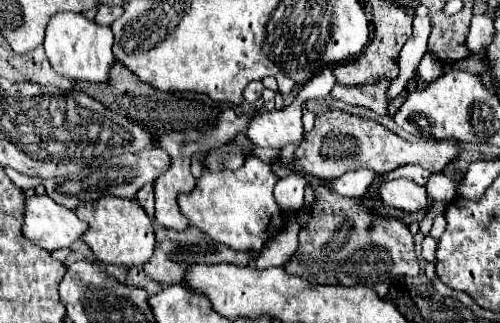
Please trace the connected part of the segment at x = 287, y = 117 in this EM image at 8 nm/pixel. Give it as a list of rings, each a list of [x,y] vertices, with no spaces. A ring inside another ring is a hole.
[[[323,70],[321,74],[313,76],[309,82],[304,84],[291,106],[287,106],[283,110],[273,110],[273,112],[261,112],[257,118],[251,120],[251,124],[249,124],[245,134],[257,146],[269,146],[269,148],[277,148],[277,150],[281,150],[287,144],[299,146],[305,140],[305,128],[303,128],[303,120],[301,120],[303,118],[303,103],[308,99],[328,96],[329,90],[333,88],[333,84],[335,84],[333,72],[331,70]],[[315,88],[319,88],[319,90],[315,90]]]

